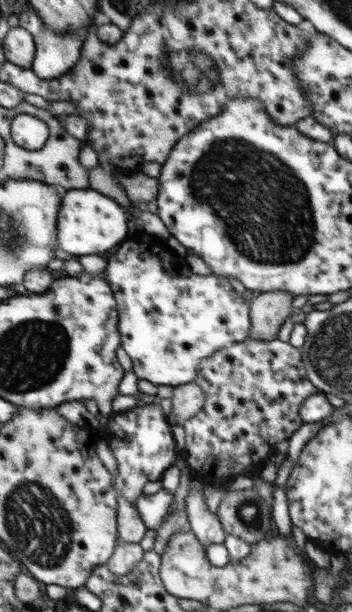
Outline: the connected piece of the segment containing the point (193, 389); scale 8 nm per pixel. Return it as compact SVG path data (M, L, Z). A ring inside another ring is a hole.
M194 381L173 388L172 410L175 418L182 425L186 420L197 415L205 403L205 394Z

